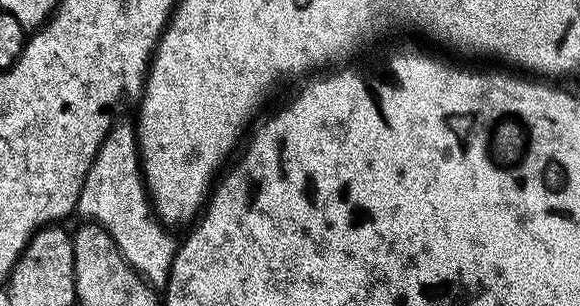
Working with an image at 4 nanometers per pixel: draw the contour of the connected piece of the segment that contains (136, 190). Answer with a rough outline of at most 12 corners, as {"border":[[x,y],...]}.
{"border":[[119,119],[76,209],[151,288],[179,241],[146,190],[138,130]]}

